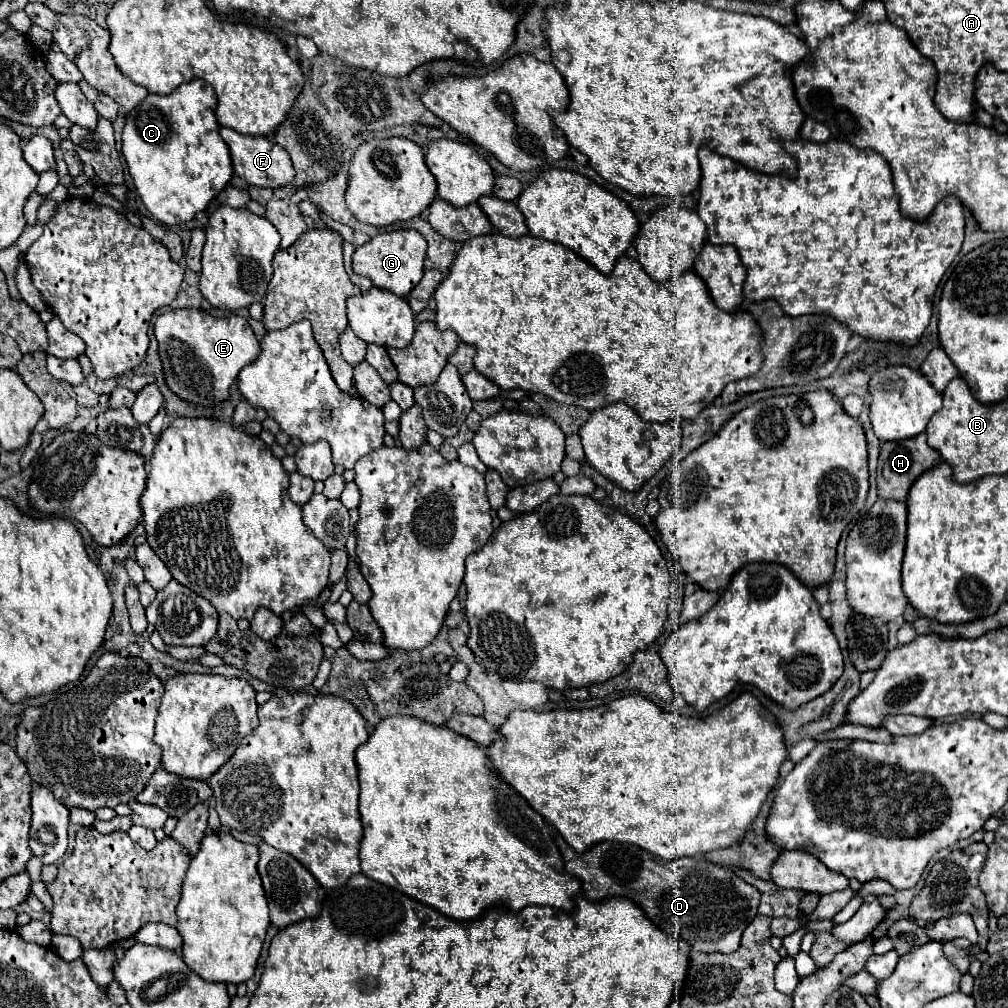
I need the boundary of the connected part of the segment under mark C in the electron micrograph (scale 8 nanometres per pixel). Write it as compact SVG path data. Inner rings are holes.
M194 79L182 83L170 95L150 93L138 107L134 107L126 115L126 127L122 133L122 153L126 157L130 175L134 179L136 191L146 205L146 209L164 225L178 225L190 221L198 211L204 211L208 203L224 191L234 169L228 145L220 139L220 125L216 119L216 93L214 89L202 81Z

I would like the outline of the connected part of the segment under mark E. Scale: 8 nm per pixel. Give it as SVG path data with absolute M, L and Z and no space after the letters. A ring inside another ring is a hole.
M176 309L160 315L154 323L158 353L166 385L186 403L214 407L230 399L230 385L236 381L242 367L250 365L260 355L260 343L240 315L216 319L202 309Z

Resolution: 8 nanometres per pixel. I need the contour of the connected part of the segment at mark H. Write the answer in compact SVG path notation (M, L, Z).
M920 433L920 435L912 437L912 439L904 439L904 441L884 443L884 447L880 451L880 459L878 459L878 469L880 469L880 477L882 477L882 479L878 479L878 497L894 499L894 501L906 501L912 483L924 471L936 467L940 461L942 461L940 453L928 447L926 433Z

